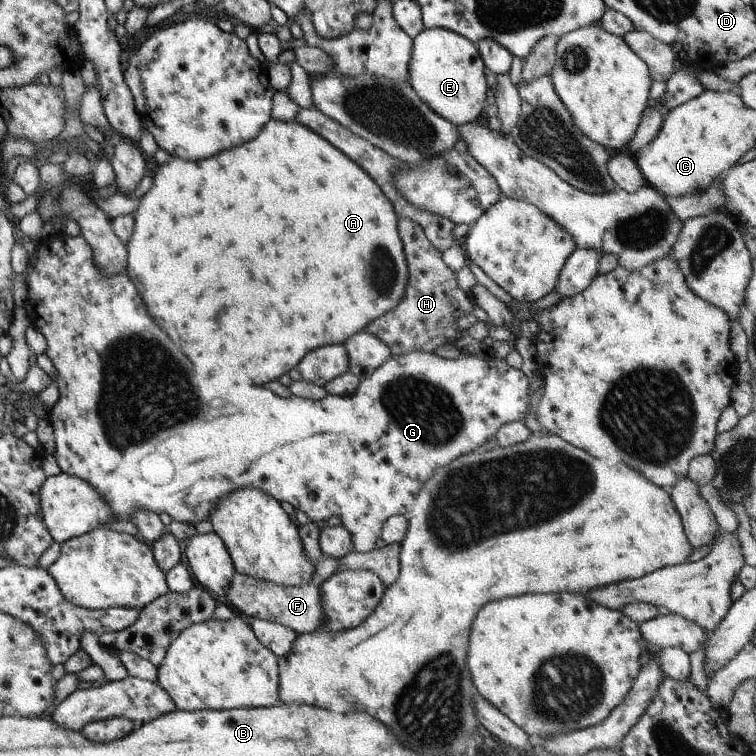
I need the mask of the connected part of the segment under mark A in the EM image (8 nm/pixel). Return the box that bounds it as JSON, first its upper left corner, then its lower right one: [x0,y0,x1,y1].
[125,118,407,392]

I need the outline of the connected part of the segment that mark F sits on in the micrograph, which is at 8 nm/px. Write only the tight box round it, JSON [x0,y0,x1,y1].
[224,573,322,634]

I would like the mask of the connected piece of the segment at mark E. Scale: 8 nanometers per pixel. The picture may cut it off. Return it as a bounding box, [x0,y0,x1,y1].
[408,29,486,125]

